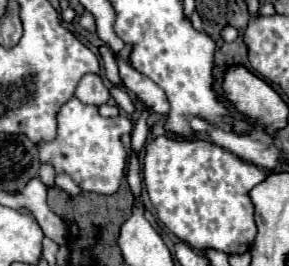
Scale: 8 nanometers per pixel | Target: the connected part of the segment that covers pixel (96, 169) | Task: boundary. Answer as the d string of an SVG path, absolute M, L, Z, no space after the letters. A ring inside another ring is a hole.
M77 97L69 99L61 107L61 117L57 113L57 137L47 143L37 143L41 163L49 163L55 167L55 173L67 173L83 191L93 191L101 195L113 195L125 175L128 163L128 153L123 148L121 135L131 133L133 123L127 117L101 117L95 105L81 103Z

